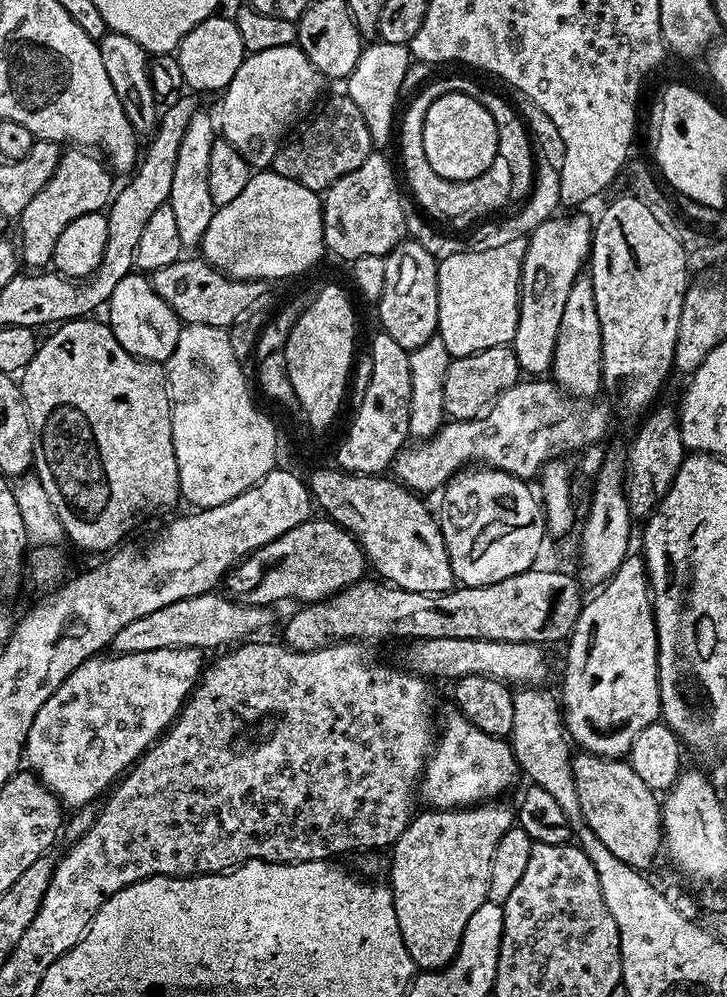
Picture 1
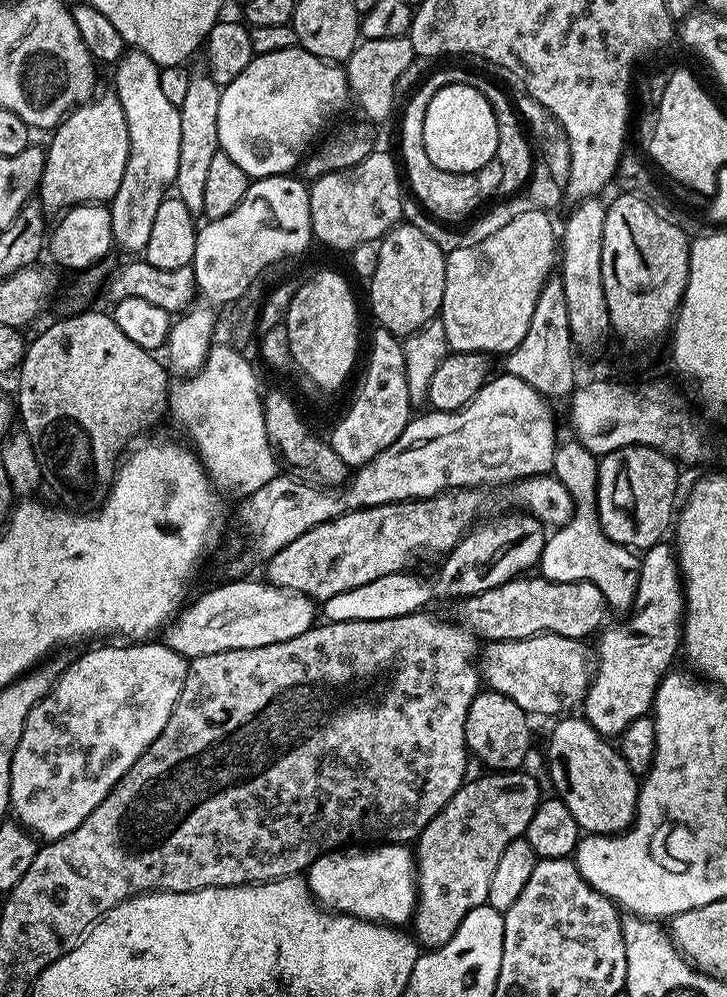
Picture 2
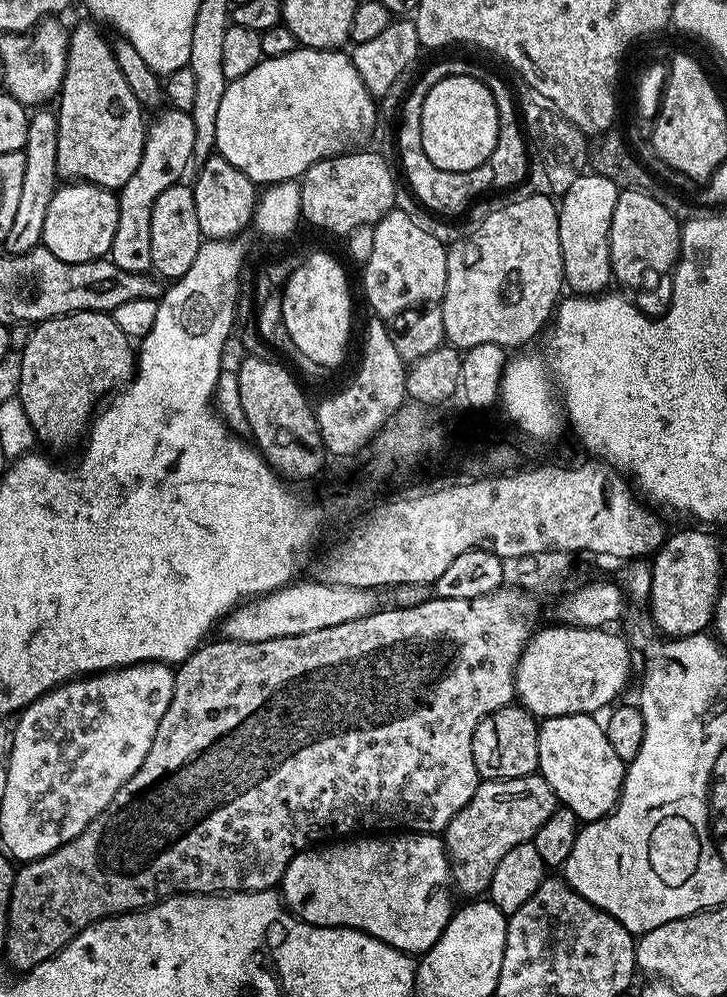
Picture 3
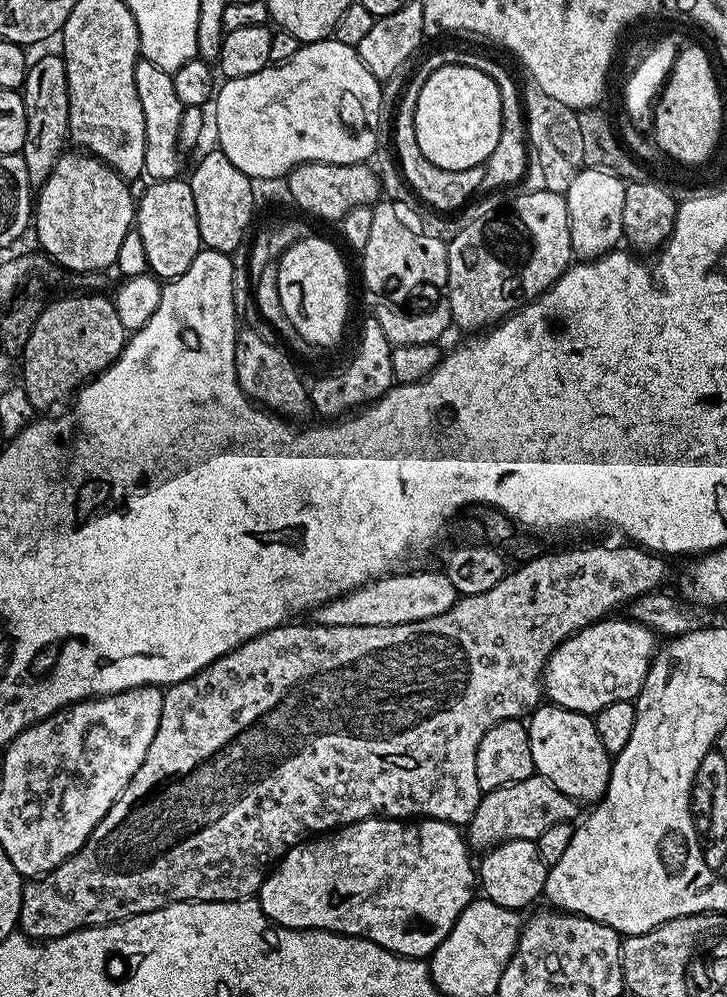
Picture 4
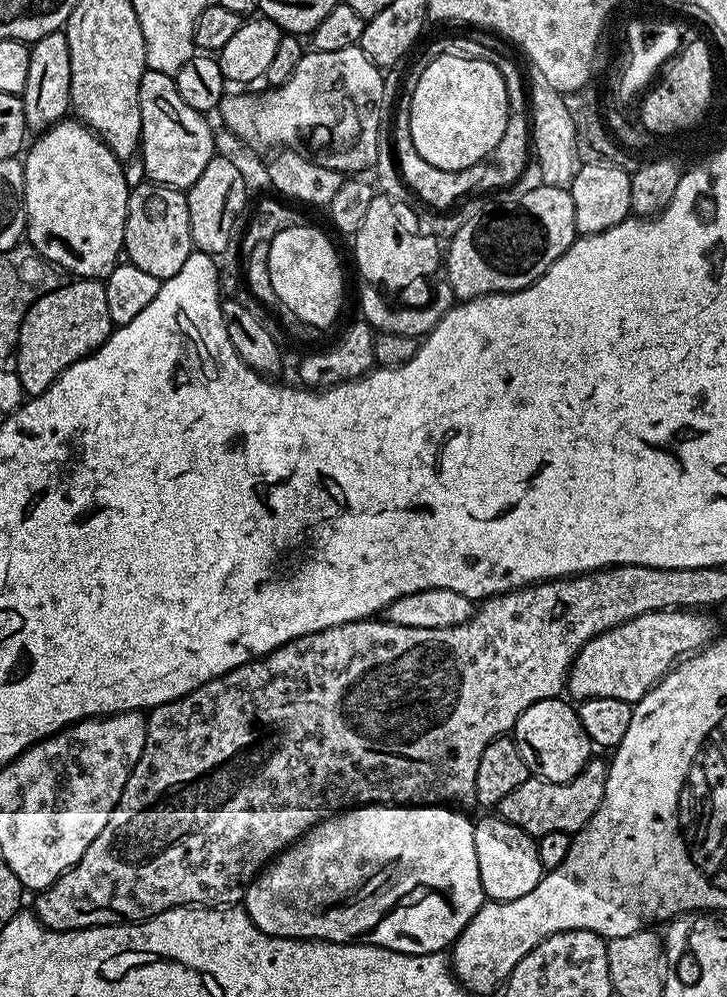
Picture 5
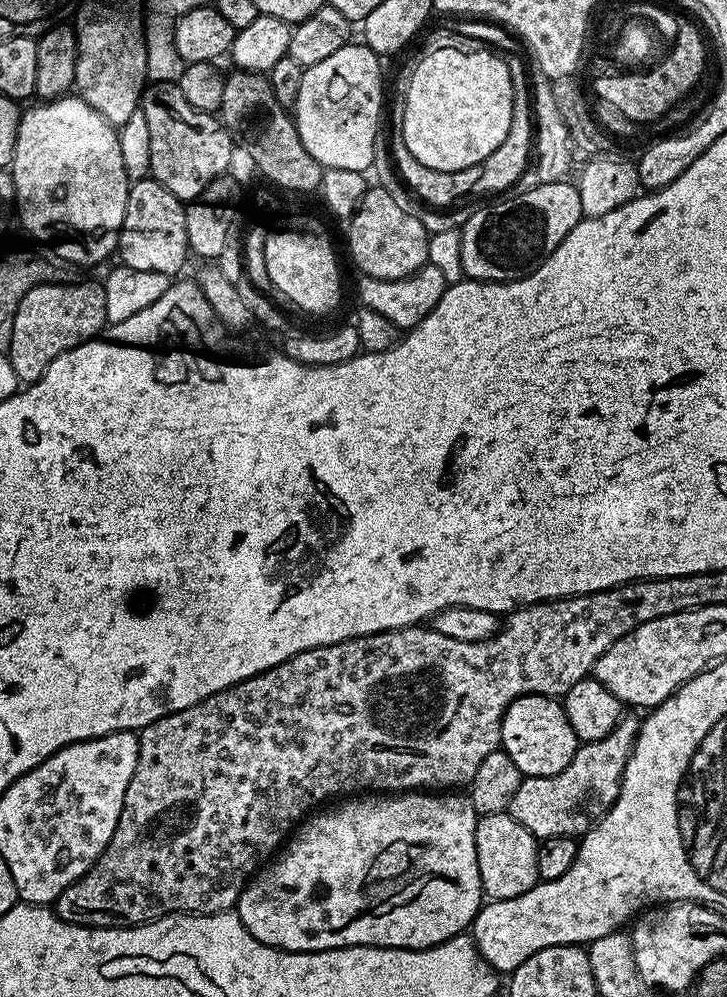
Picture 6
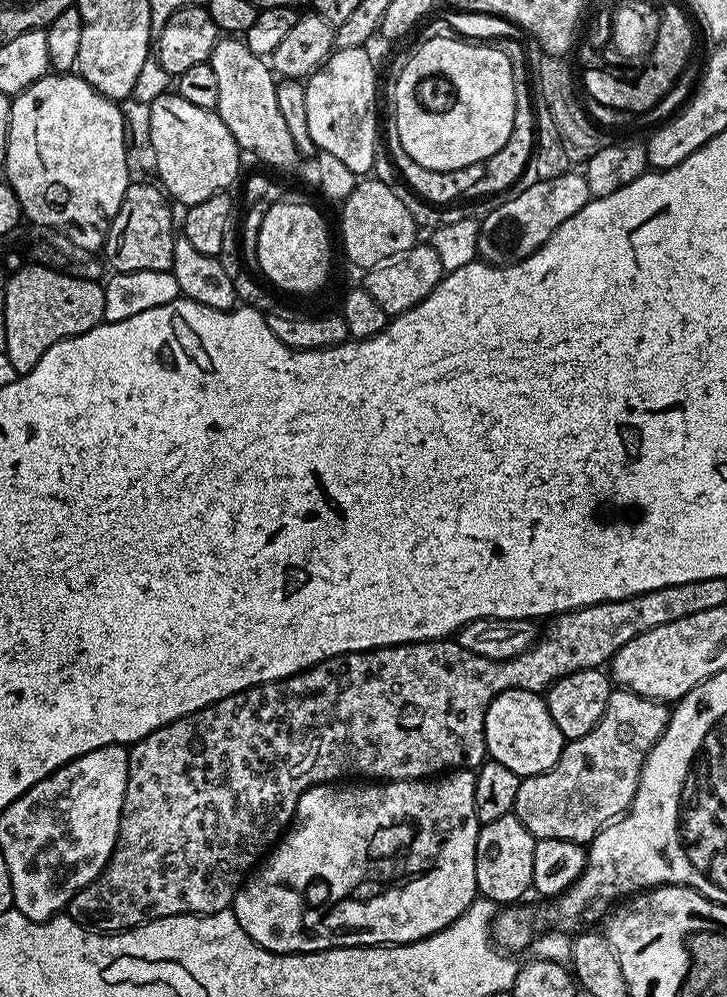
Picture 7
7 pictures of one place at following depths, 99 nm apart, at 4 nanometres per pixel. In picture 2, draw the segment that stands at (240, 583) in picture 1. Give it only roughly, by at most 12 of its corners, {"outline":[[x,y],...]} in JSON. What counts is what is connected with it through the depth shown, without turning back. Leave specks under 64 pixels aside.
{"outline":[[479,487],[360,508],[267,561],[330,602],[443,557],[481,519]]}

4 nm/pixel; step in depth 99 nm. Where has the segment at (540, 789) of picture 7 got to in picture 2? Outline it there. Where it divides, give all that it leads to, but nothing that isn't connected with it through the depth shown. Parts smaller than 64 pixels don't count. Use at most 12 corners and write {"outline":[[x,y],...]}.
{"outline":[[524,771],[469,779],[416,837],[421,949],[488,903],[542,799]]}

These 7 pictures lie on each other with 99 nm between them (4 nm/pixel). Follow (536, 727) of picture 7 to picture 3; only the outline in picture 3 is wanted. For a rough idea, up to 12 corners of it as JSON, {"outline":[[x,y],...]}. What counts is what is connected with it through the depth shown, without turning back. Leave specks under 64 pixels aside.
{"outline":[[595,715],[539,721],[539,775],[581,822],[616,808],[626,761]]}

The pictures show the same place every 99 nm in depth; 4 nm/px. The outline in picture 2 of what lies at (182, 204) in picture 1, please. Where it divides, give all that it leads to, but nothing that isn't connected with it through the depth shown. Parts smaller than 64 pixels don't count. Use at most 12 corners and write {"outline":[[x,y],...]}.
{"outline":[[193,71],[179,104],[174,194],[203,213],[210,161],[220,151],[221,85]]}

